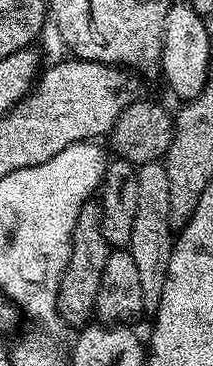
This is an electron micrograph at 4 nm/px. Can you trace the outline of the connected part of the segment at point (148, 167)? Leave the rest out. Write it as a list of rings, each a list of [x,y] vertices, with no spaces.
[[[147,161],[136,166],[139,195],[135,198],[135,220],[131,222],[131,239],[127,246],[135,267],[139,270],[139,284],[143,290],[145,313],[157,312],[159,299],[163,299],[163,283],[167,283],[167,267],[171,267],[171,255],[175,230],[169,225],[171,199],[167,196],[167,171],[161,161]]]

